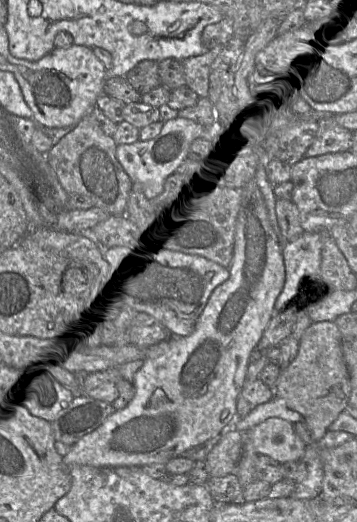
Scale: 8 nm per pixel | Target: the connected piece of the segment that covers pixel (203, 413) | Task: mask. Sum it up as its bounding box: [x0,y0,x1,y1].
[63,176,285,468]

